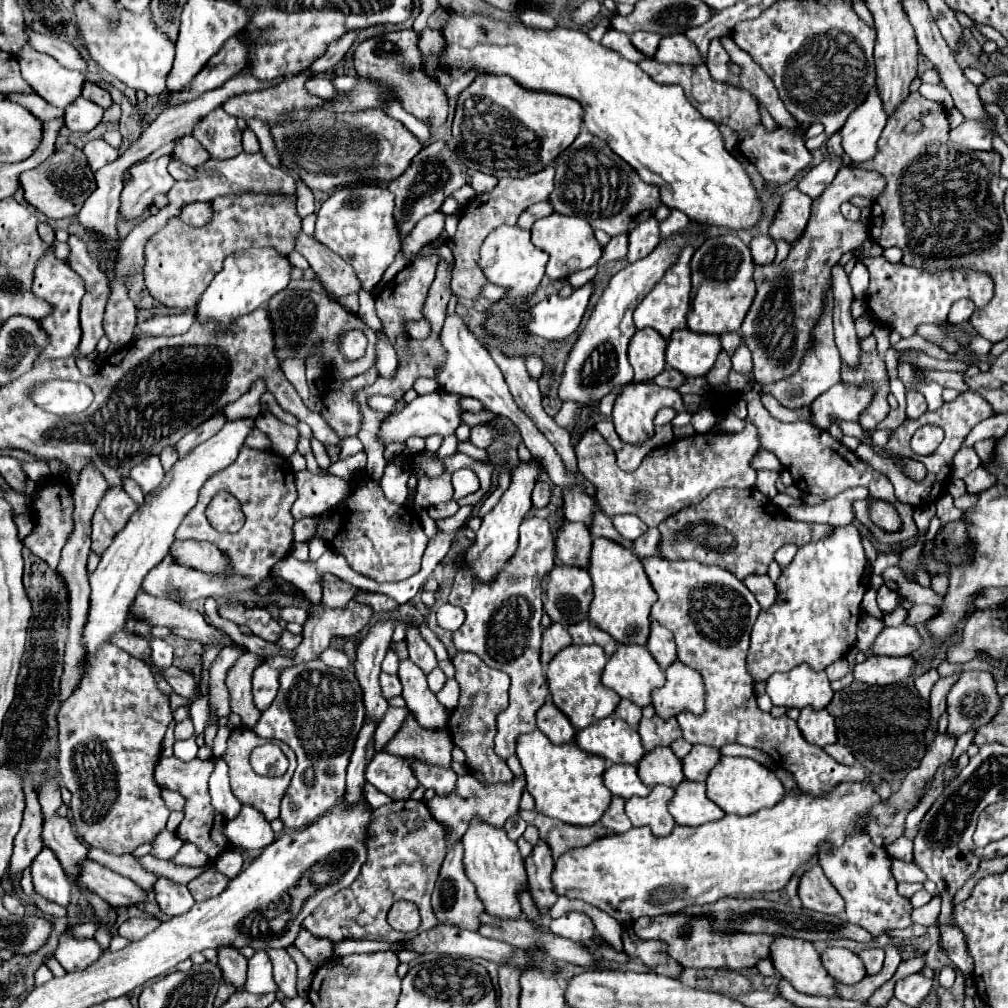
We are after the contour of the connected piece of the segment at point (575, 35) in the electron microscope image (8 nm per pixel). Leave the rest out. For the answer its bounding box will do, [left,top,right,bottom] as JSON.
[443,13,763,231]

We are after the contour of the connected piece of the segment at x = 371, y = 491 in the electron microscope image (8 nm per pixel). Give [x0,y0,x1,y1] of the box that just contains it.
[331,479,429,583]

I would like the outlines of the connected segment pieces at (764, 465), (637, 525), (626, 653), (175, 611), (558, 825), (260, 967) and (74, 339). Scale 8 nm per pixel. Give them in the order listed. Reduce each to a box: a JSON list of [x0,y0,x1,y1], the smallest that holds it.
[[751,449,783,471],[613,515,647,541],[603,645,665,707],[131,591,235,647],[517,811,609,859],[243,951,279,994],[31,245,83,359]]

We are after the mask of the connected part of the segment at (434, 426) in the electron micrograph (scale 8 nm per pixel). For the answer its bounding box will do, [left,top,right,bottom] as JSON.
[377,391,461,447]

